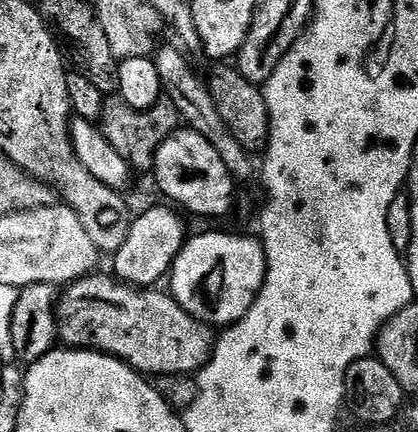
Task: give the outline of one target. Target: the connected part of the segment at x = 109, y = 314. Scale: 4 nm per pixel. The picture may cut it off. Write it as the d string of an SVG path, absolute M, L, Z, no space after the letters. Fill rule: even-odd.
M87 275L65 286L56 306L58 335L63 346L71 349L93 349L96 353L108 353L119 357L125 365L131 365L137 373L150 379L164 375L194 375L201 371L214 355L216 333L203 321L197 321L169 292L157 293L154 287L138 288L113 276Z

